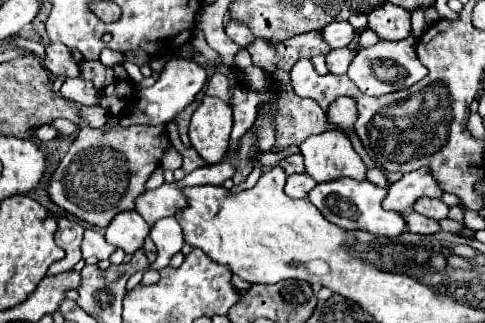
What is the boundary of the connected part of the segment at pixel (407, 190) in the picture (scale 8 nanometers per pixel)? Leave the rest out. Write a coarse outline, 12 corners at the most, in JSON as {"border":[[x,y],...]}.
{"border":[[430,168],[390,184],[384,208],[404,214],[422,196],[440,198]]}

